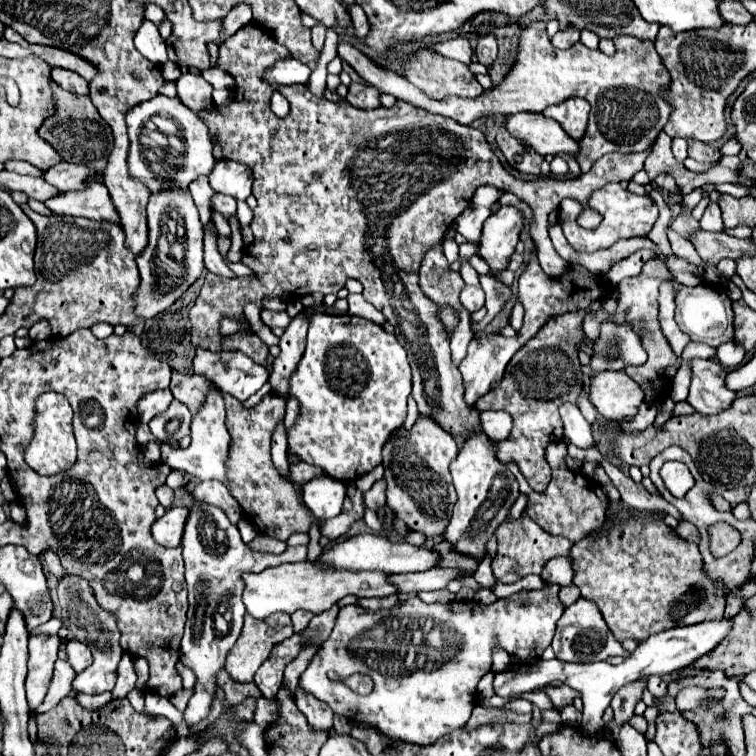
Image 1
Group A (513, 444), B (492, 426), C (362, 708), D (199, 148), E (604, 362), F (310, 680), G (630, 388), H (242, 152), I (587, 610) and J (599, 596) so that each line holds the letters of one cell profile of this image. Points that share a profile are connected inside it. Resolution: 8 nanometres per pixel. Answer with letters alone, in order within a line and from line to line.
A
B
C F
D
E
G
H
I
J

